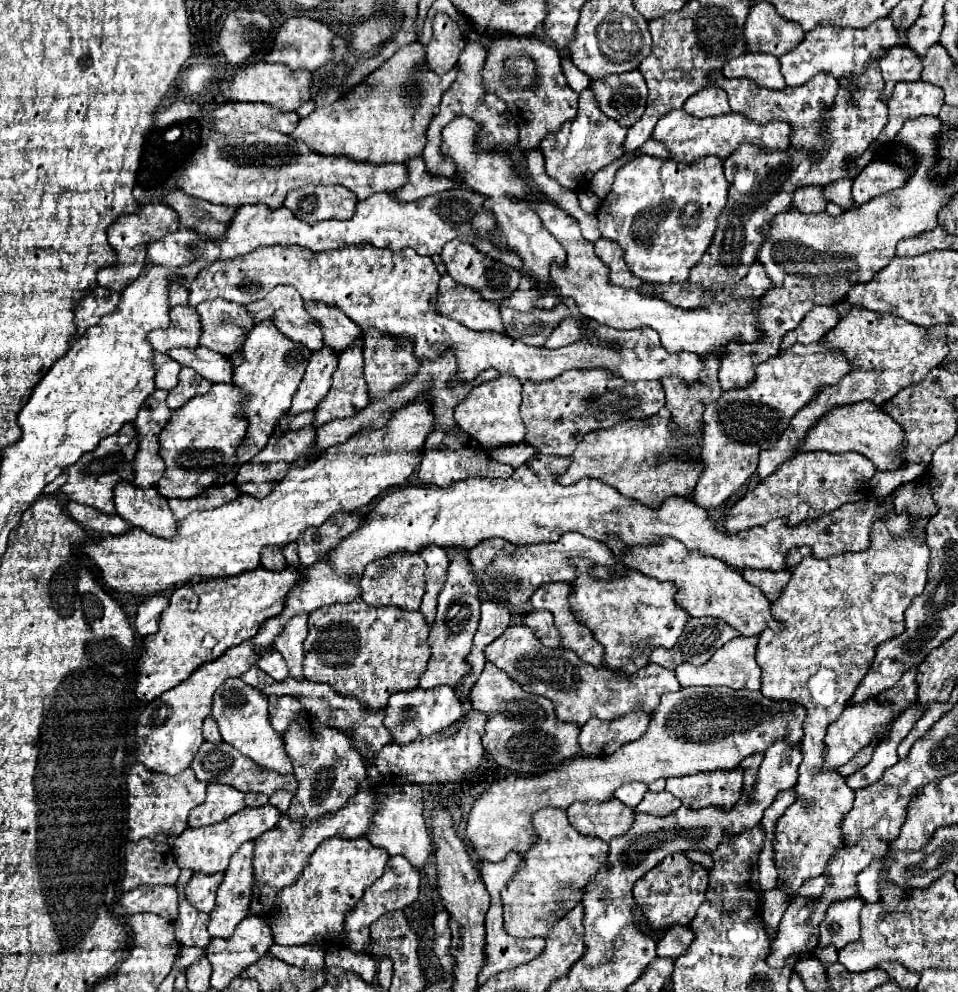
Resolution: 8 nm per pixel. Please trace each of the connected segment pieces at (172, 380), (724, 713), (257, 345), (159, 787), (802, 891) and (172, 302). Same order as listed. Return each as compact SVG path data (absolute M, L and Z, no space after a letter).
M156 353L152 355L152 363L156 365L156 377L154 377L154 383L156 383L156 389L164 389L164 391L170 391L176 387L178 383L178 373L180 373L180 365L172 359L168 359L166 355L162 353Z
M688 687L680 689L676 693L664 693L660 697L660 705L654 709L650 717L648 731L632 741L622 745L618 751L614 751L608 757L574 757L566 761L564 765L546 771L542 775L508 775L492 783L474 803L466 835L468 841L478 855L480 861L500 863L508 851L526 851L534 841L532 831L532 817L536 811L544 807L558 807L568 809L574 801L608 801L614 797L614 791L620 785L640 781L640 783L652 783L654 779L668 779L668 777L682 777L682 775L694 775L704 771L716 771L716 769L734 769L740 765L742 759L746 759L752 753L766 751L774 741L784 739L790 745L802 741L802 723L806 717L806 709L787 700L773 701L762 697L760 691L748 691L748 689L728 689L728 687Z
M262 321L248 333L248 339L244 343L244 361L234 369L234 385L238 385L246 395L236 415L248 421L248 431L236 453L238 465L248 463L256 453L260 453L260 449L264 449L268 437L274 433L276 421L290 409L292 397L304 377L308 357L308 349L304 349L304 345L288 341L288 337L284 337L272 325L272 321Z
M134 763L126 775L128 789L128 839L140 841L148 837L152 841L170 841L178 837L186 827L188 813L206 799L206 783L198 781L192 769L182 771L180 775L164 775L148 771L142 763Z
M824 873L824 875L820 875L820 877L812 879L812 881L806 881L806 883L794 893L794 897L804 897L804 899L818 901L818 899L822 897L822 891L824 891L826 883L828 883L828 881L826 881L826 873Z
M172 283L172 289L168 289L168 305L176 307L176 305L186 305L188 303L188 289L184 285Z

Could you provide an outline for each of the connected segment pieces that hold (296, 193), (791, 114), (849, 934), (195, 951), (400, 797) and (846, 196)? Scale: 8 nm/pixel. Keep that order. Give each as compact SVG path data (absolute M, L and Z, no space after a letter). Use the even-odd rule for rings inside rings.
M306 185L288 191L284 207L312 225L324 219L348 219L356 203L356 195L342 185Z
M818 73L816 77L812 77L812 81L806 81L804 85L798 85L798 87L786 87L782 91L752 85L752 81L748 81L748 79L724 79L716 87L726 91L732 111L744 113L748 119L752 119L760 125L766 125L770 119L788 121L792 125L792 135L790 135L792 145L806 147L806 149L810 149L812 155L814 155L814 149L818 149L818 153L822 153L820 147L824 145L824 139L820 137L822 135L820 119L822 119L822 113L832 105L836 91L840 87L838 81L830 73Z
M850 897L836 901L828 907L824 921L820 923L820 933L836 933L836 947L842 949L848 941L860 939L860 911L864 901L860 897Z
M182 947L182 957L178 959L178 963L180 963L180 967L188 967L192 961L196 961L196 959L200 959L204 955L204 949L200 949L200 947Z
M386 783L376 789L380 795L380 813L372 819L372 829L368 829L368 841L386 849L390 855L404 855L416 869L424 867L430 857L432 839L426 829L424 821L424 797L420 785L400 785L400 783Z
M844 177L844 181L832 181L832 185L824 185L824 195L828 197L830 203L840 205L844 211L852 209L852 199L850 199L850 189L852 189L852 179Z

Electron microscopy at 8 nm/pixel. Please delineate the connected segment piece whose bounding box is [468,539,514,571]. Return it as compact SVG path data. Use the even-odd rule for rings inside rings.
M488 539L488 541L480 541L470 553L468 553L468 561L472 563L472 567L476 571L484 571L486 565L492 561L492 557L498 553L498 551L514 551L514 545L504 541L504 539Z

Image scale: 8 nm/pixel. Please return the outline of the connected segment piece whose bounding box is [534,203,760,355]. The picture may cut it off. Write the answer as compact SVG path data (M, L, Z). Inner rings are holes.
M536 203L534 211L540 215L544 227L556 237L556 241L566 249L568 261L566 267L560 269L558 265L552 265L550 275L554 281L556 291L560 297L574 299L578 311L582 317L588 317L592 321L598 321L600 325L614 327L614 329L636 329L642 325L652 327L660 339L662 345L670 353L698 353L704 355L712 349L720 351L720 355L726 353L726 345L732 339L740 341L758 341L760 335L756 331L756 311L758 311L758 299L746 299L746 301L730 301L730 303L708 303L704 309L678 309L672 307L660 299L640 295L636 289L624 289L618 285L612 285L608 281L608 269L600 257L594 253L594 243L586 241L580 233L578 221L570 217L566 211L558 209L552 203Z

